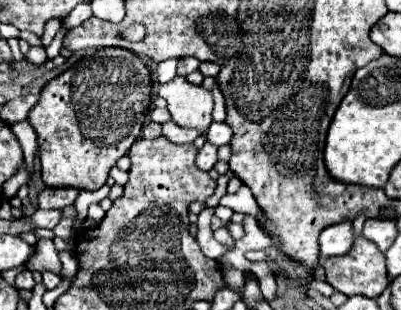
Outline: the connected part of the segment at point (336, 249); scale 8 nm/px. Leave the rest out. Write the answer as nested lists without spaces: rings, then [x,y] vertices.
[[[352,223],[330,225],[320,233],[320,255],[322,257],[346,255],[352,247],[352,241],[354,241]]]

